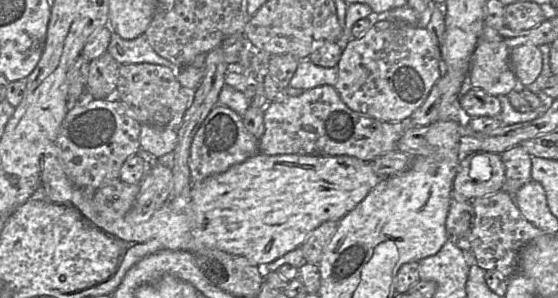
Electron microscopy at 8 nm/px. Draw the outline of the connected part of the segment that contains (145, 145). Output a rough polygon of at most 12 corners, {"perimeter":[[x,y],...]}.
{"perimeter":[[142,124],[140,148],[170,158],[176,129]]}

